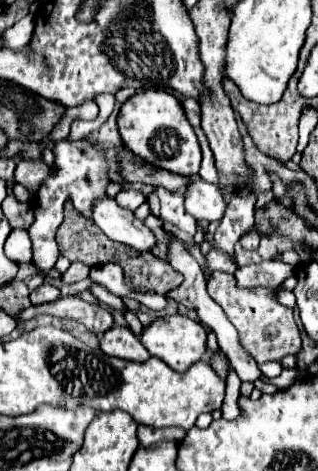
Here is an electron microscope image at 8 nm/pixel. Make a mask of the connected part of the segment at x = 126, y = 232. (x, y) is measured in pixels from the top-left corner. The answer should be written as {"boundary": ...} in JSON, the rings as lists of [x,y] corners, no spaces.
{"boundary":[[[104,197],[94,205],[92,219],[116,243],[128,245],[140,253],[152,253],[156,247],[154,233],[138,221],[132,211],[122,209],[112,197]]]}

